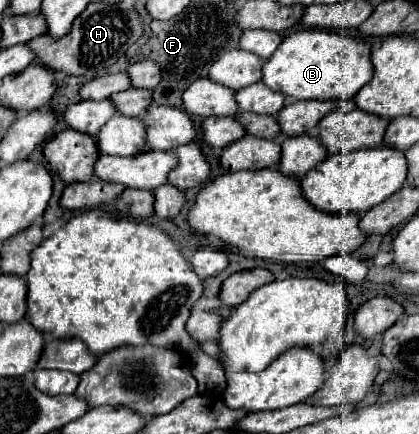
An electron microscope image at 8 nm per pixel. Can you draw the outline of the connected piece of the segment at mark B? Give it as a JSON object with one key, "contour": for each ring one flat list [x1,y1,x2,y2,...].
{"contour":[[300,29,284,37,262,71,262,81,272,91,288,95,290,101,352,99,372,77,370,43,346,31]]}

